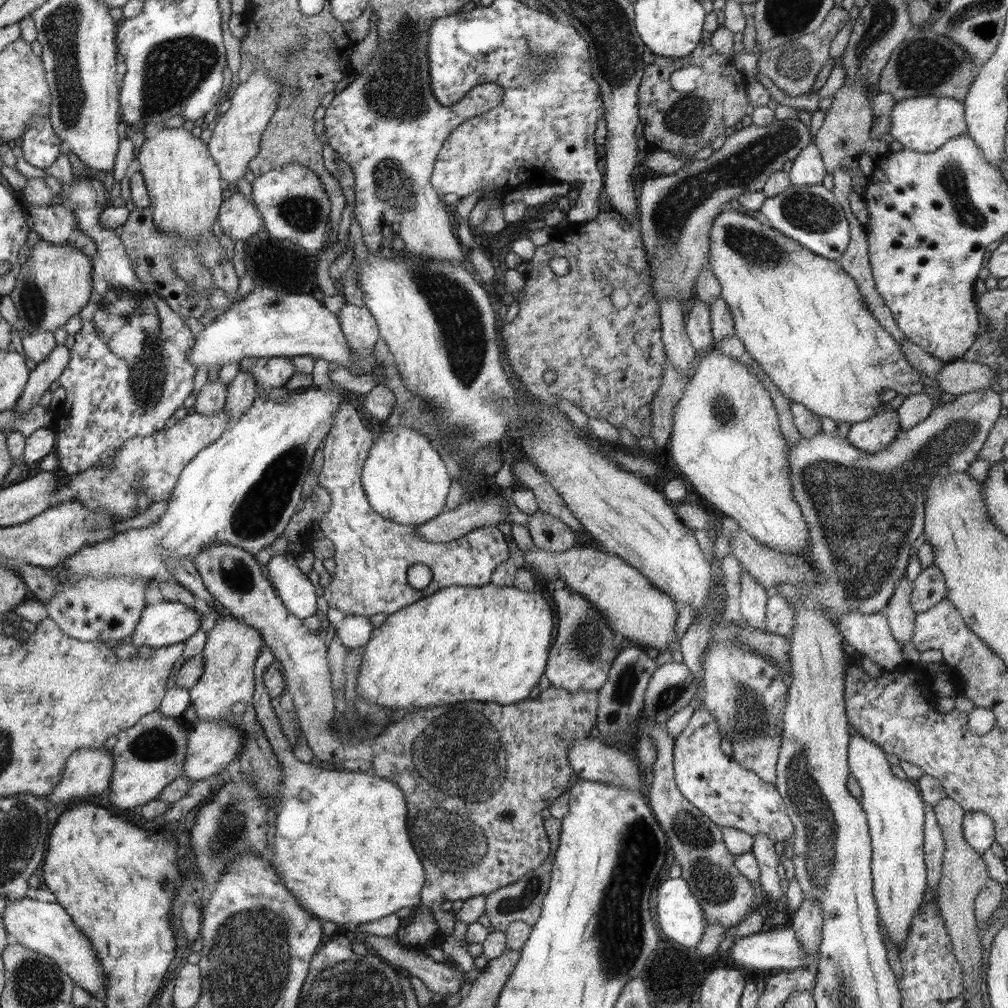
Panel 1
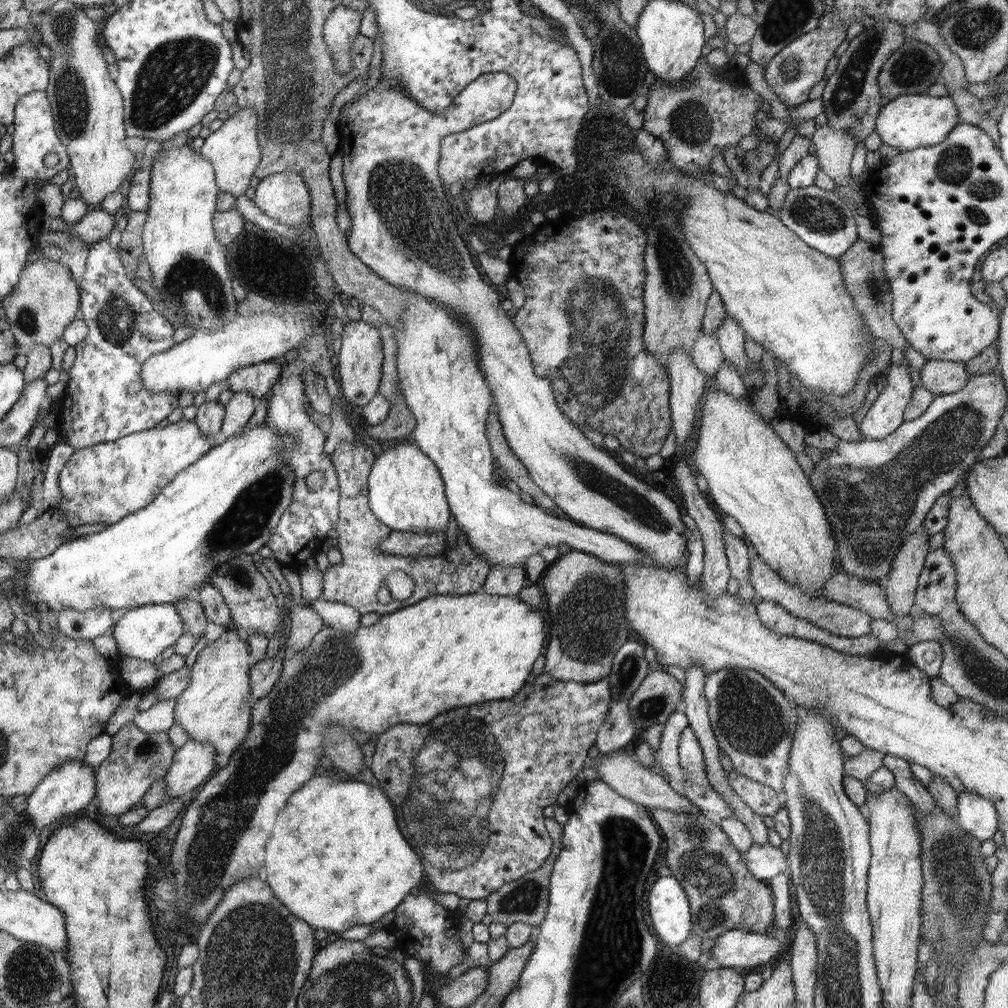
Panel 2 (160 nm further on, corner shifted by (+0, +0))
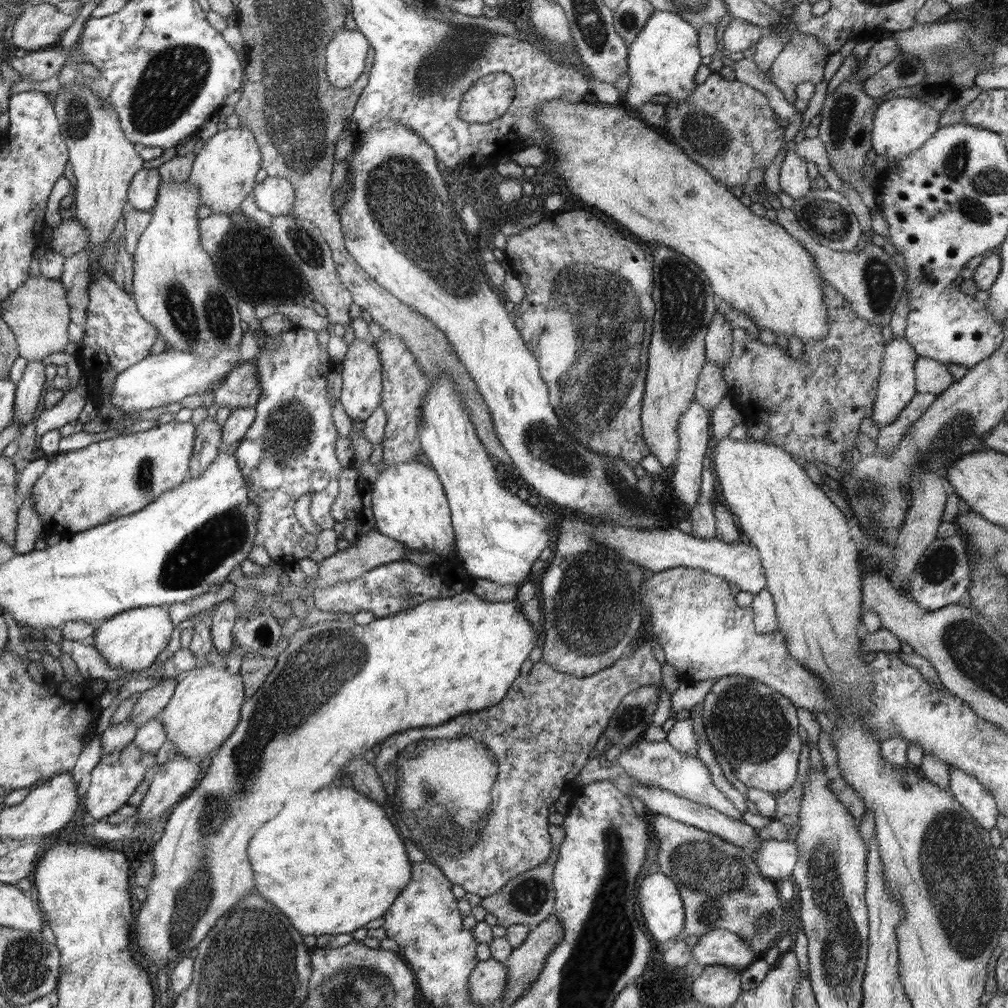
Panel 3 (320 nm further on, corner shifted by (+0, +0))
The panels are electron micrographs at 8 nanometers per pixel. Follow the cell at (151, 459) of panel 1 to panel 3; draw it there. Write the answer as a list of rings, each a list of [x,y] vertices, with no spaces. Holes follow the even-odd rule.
[[[171,421],[146,431],[116,435],[82,449],[47,455],[48,467],[31,490],[32,504],[44,524],[45,534],[75,535],[147,508],[156,498],[188,479],[194,446],[195,426],[190,421]]]

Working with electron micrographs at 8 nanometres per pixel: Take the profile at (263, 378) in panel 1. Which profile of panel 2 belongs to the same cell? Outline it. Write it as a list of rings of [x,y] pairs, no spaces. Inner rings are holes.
[[[268,361],[236,370],[227,379],[229,389],[234,392],[249,392],[254,399],[264,398],[282,376],[282,361]]]

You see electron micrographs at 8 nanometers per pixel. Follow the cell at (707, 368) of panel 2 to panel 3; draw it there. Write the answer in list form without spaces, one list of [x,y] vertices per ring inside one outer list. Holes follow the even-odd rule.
[[[705,360],[698,383],[696,383],[694,394],[696,403],[712,412],[729,393],[729,387],[724,381],[723,368],[712,365],[710,361]]]

